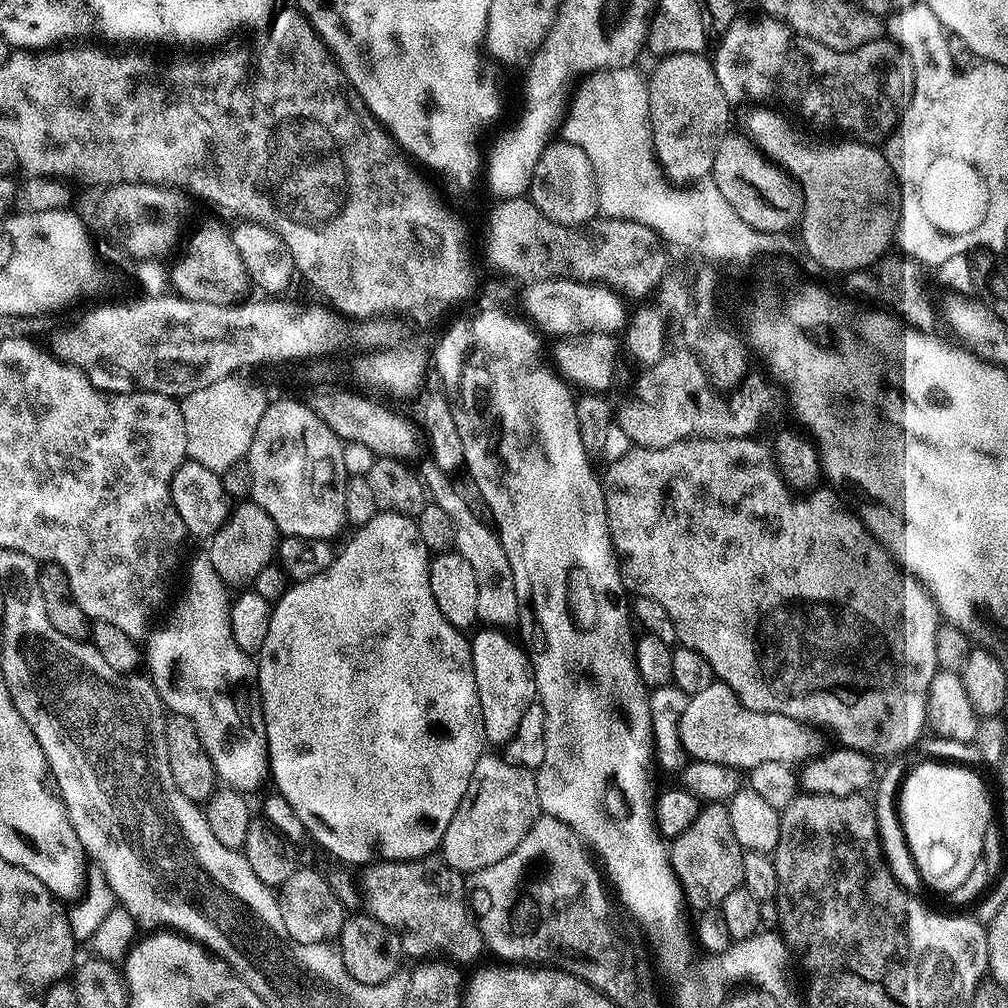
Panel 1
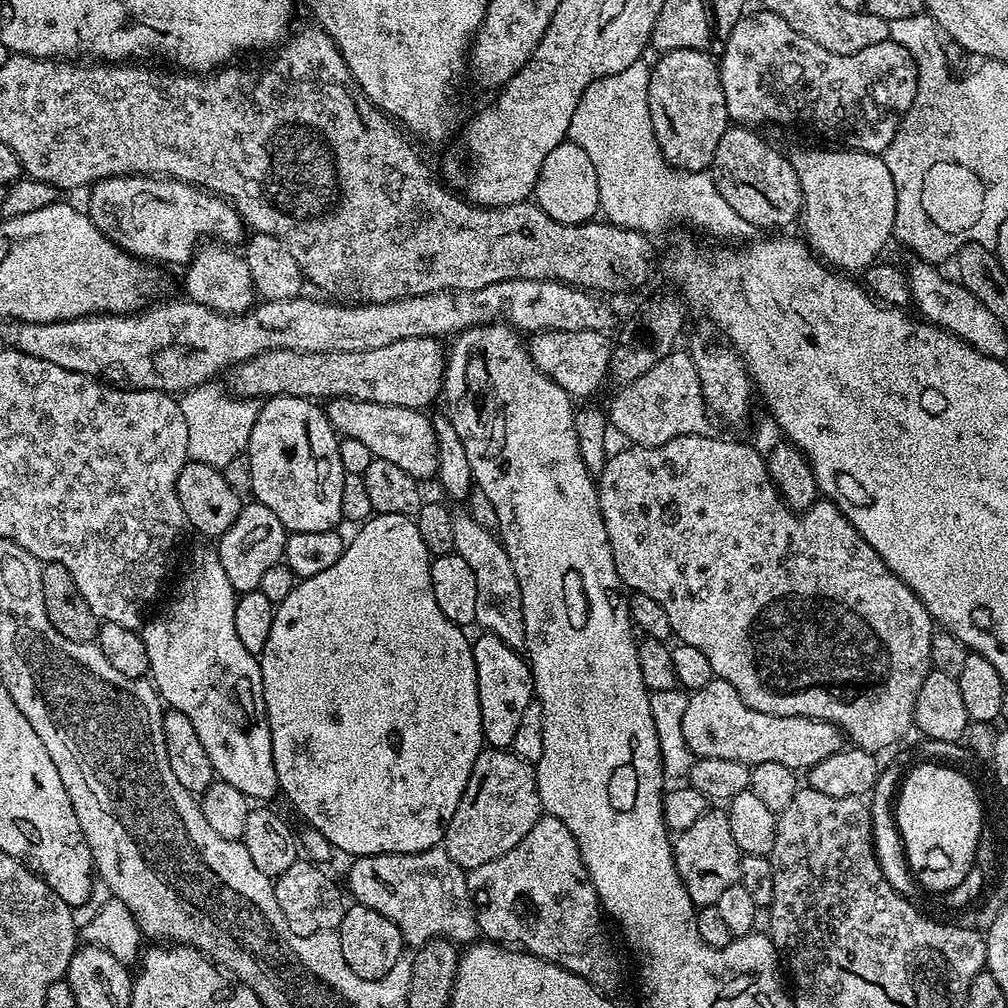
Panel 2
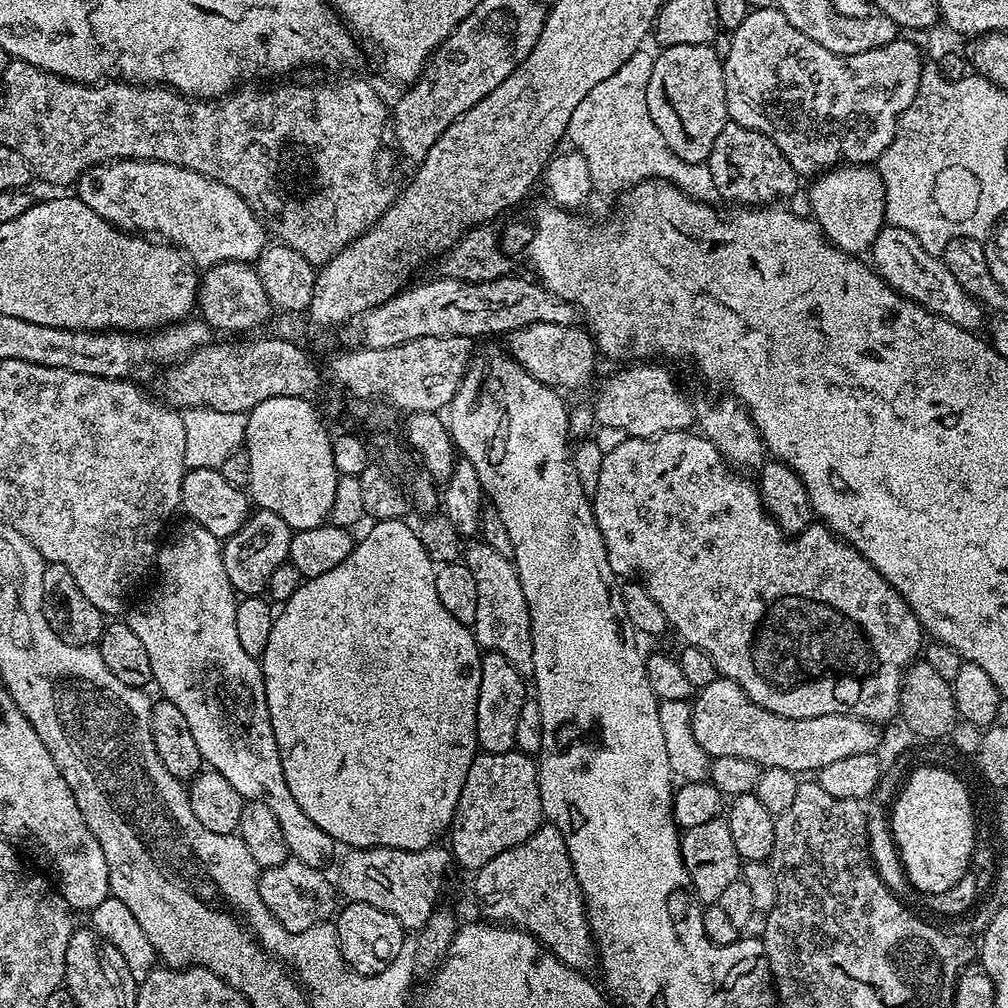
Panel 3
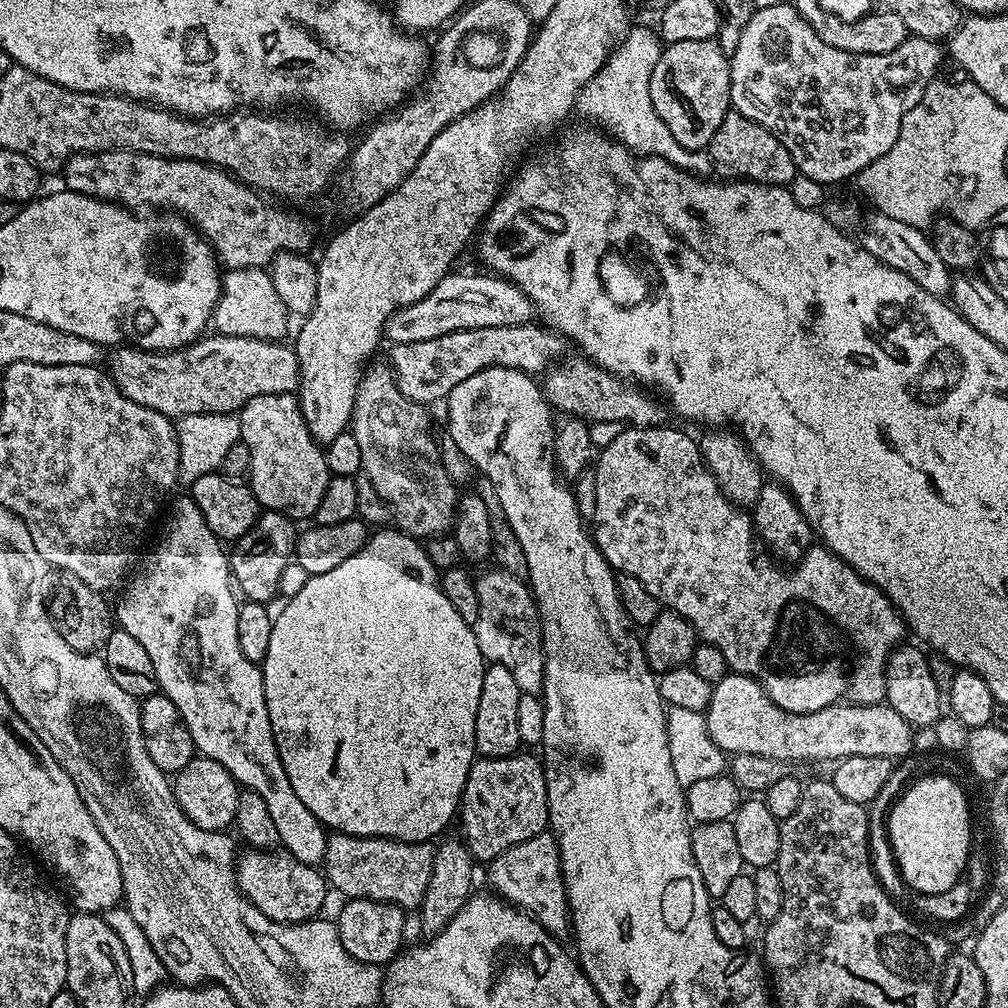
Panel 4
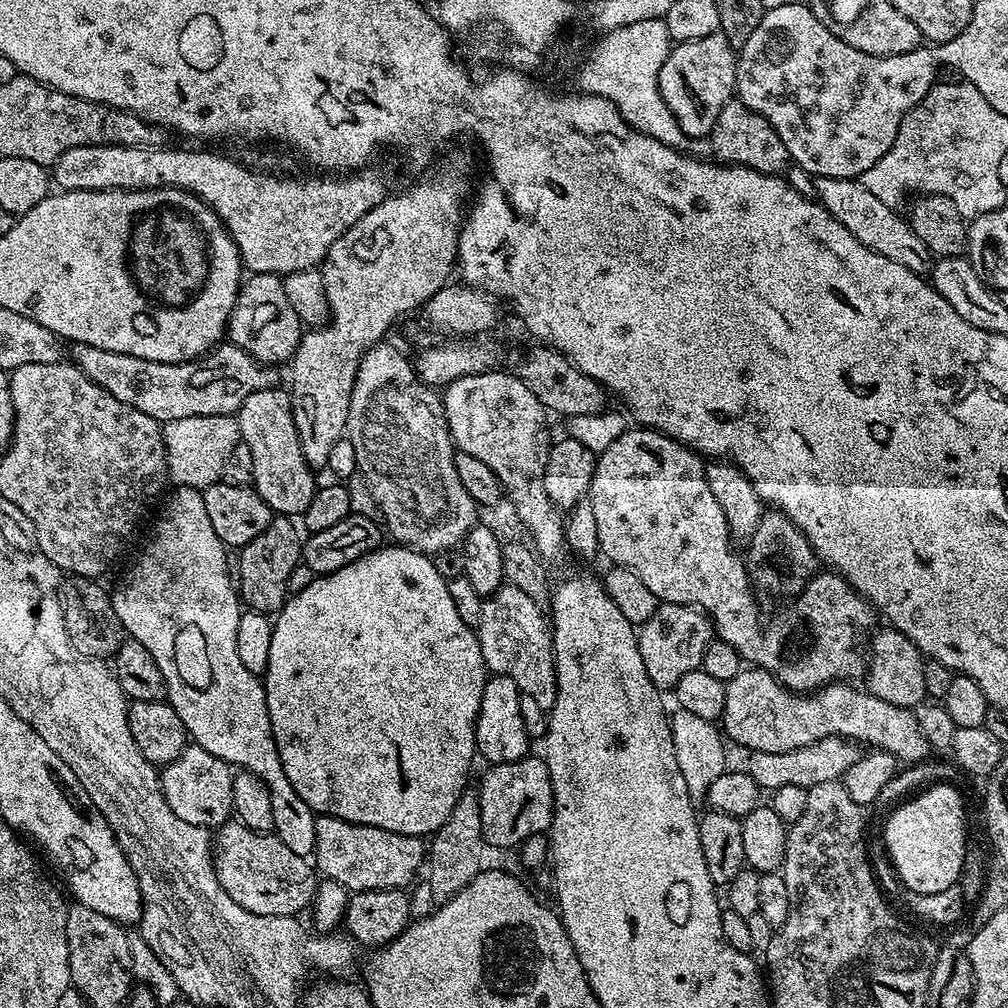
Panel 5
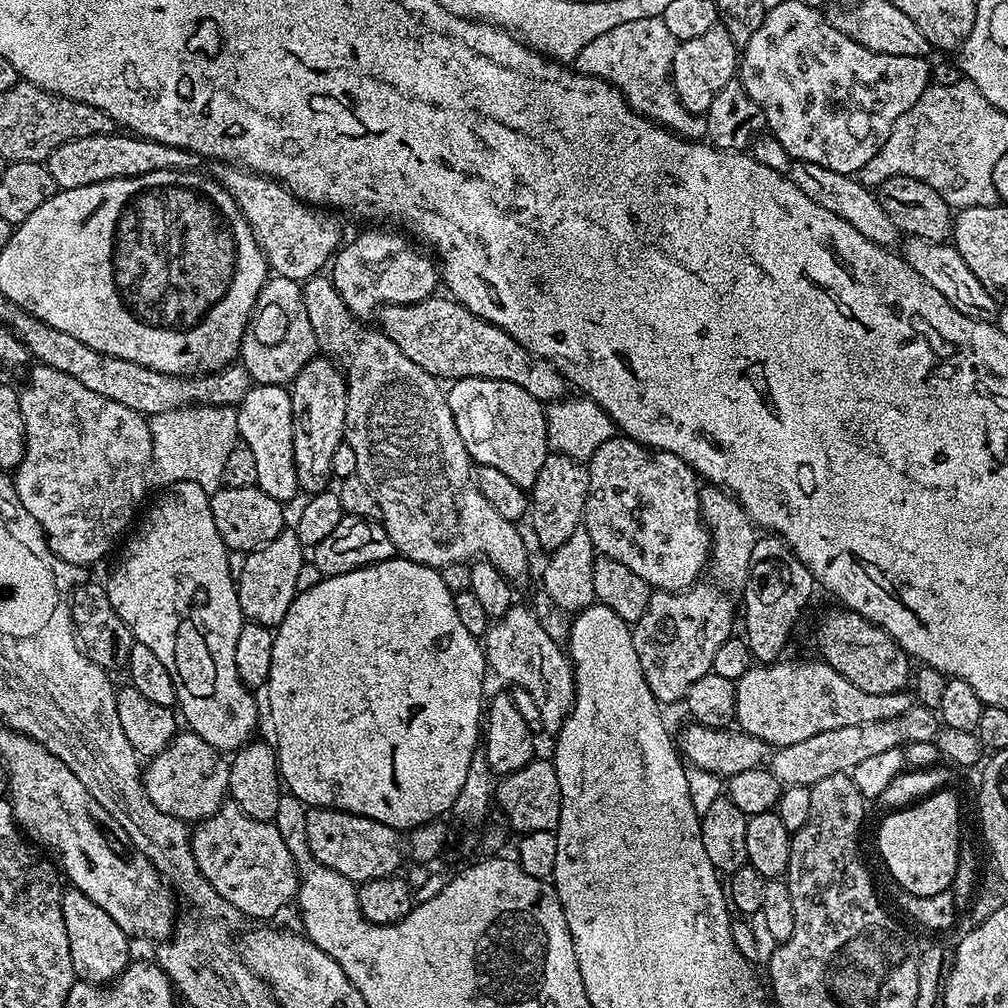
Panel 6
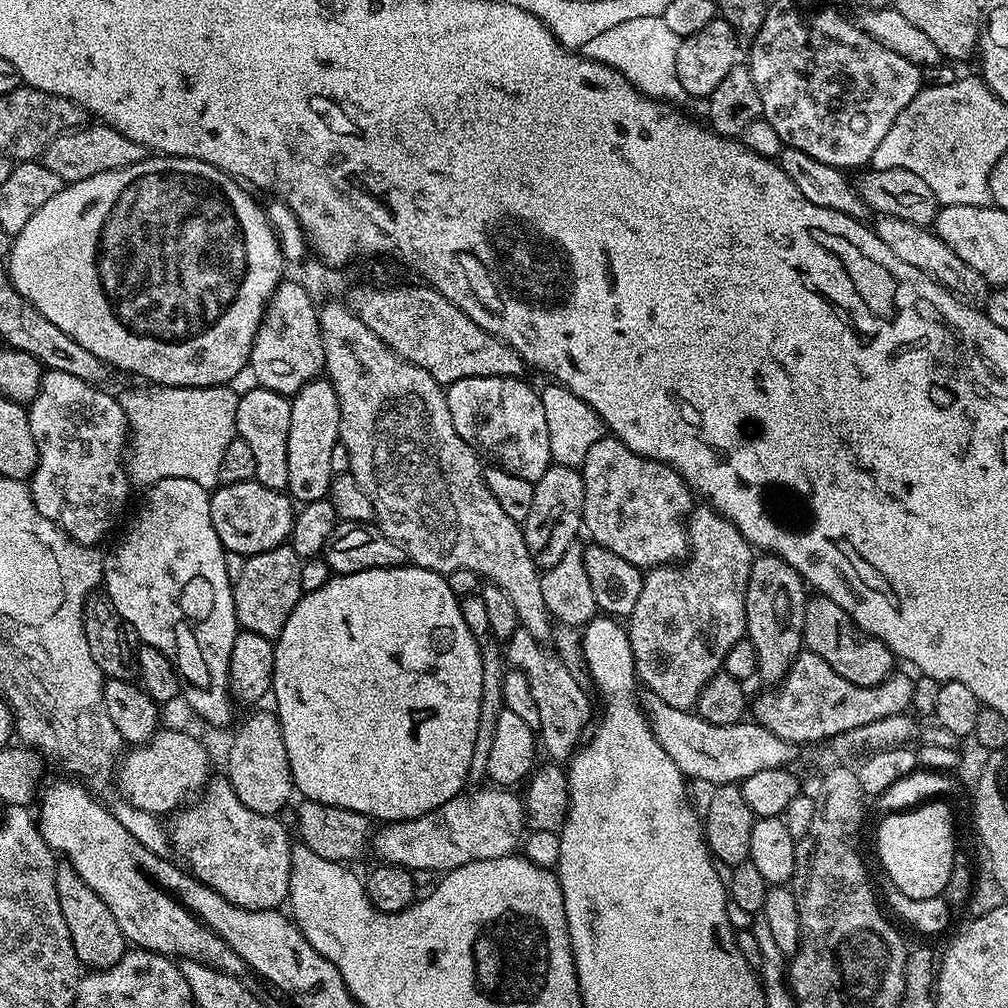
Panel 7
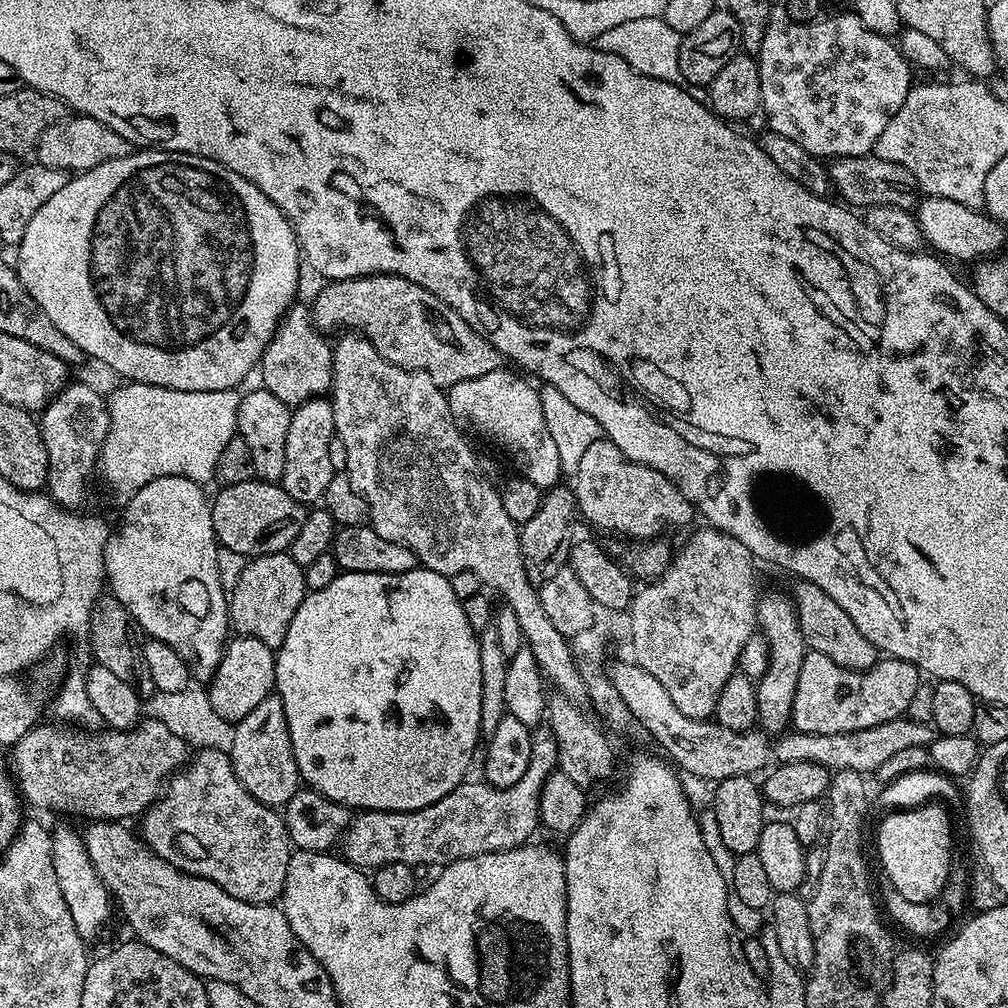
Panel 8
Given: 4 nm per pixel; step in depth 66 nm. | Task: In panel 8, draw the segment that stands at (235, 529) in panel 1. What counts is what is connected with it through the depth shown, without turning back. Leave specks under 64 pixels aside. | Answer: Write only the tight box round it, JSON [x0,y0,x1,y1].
[228,552,304,650]

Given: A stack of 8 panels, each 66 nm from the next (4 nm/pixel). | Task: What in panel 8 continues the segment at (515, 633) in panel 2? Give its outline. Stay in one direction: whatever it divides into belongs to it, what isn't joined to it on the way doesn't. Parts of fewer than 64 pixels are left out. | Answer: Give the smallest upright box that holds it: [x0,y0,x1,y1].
[546,694,612,789]

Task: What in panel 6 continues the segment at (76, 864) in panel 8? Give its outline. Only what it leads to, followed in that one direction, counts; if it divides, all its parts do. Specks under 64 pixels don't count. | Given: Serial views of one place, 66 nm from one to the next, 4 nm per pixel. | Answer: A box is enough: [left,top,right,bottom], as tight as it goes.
[60,887,130,984]

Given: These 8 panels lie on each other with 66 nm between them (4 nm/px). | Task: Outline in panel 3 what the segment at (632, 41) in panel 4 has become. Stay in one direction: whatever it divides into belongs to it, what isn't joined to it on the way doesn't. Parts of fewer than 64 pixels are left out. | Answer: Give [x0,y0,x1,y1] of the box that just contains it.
[566,50,716,200]

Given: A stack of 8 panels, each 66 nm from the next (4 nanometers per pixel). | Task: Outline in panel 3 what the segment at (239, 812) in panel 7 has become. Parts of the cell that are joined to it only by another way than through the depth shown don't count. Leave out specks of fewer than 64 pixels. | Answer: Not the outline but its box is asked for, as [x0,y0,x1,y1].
[256,858,338,932]

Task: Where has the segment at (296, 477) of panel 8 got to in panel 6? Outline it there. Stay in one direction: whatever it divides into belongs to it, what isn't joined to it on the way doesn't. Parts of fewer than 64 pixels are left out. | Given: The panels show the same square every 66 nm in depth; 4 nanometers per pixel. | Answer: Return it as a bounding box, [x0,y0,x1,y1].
[290,358,348,492]

